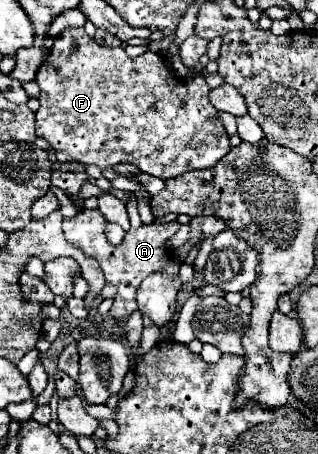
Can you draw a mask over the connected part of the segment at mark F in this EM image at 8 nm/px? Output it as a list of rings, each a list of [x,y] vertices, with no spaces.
[[[66,28],[54,40],[48,60],[36,74],[36,84],[40,86],[36,134],[50,142],[58,162],[78,160],[102,170],[126,162],[134,164],[140,172],[168,180],[196,168],[210,168],[230,150],[230,136],[218,110],[208,102],[210,88],[204,76],[198,74],[192,82],[184,84],[170,70],[166,58],[150,50],[130,58],[122,46],[108,48],[98,44],[84,28]]]

